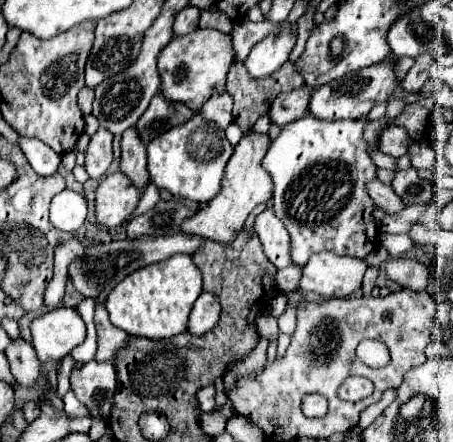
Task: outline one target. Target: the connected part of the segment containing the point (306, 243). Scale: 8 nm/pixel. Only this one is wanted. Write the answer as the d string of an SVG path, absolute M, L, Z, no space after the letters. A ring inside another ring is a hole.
M305 115L285 125L279 137L269 145L263 157L263 169L273 179L273 211L285 223L291 235L291 265L303 267L305 261L319 251L333 251L337 255L349 255L365 259L379 243L379 227L373 219L373 201L367 197L365 183L375 177L375 163L369 157L363 139L365 119L341 119L341 121L315 121Z

